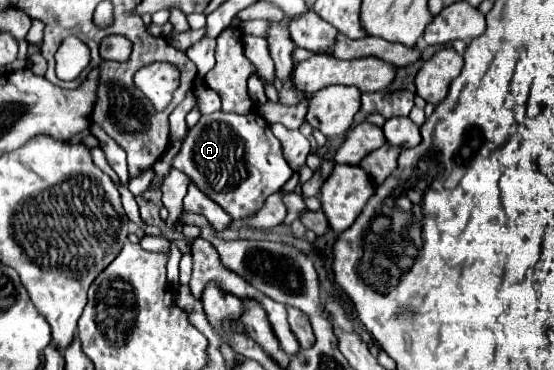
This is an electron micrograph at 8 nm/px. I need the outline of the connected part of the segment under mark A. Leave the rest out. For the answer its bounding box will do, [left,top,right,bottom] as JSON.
[173,111,293,219]

